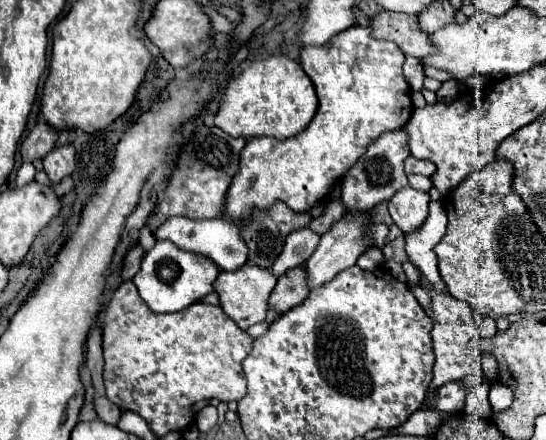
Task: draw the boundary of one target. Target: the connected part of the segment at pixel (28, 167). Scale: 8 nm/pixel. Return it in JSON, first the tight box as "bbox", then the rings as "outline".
{"bbox":[16,163,36,188],"outline":[[[23,163],[16,174],[16,186],[21,188],[35,179],[36,169],[32,163]]]}

